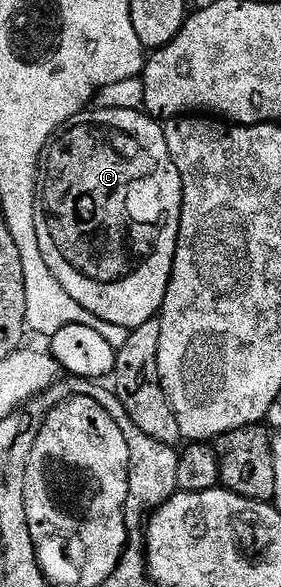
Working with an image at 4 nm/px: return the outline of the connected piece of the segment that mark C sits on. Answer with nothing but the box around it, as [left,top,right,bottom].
[34,109,184,332]

